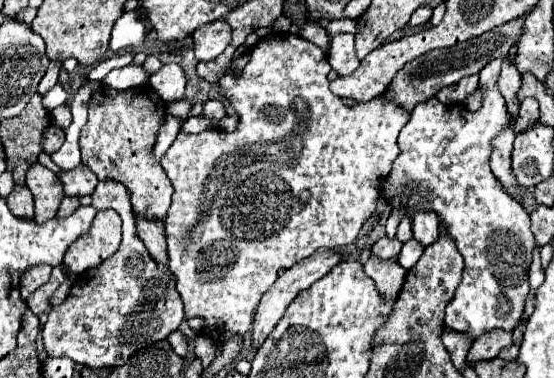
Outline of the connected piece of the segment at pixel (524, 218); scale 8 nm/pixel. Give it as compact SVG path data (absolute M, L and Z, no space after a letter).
M480 75L482 107L476 113L446 107L436 97L418 103L412 111L412 119L400 131L400 155L392 163L390 175L378 181L380 197L388 201L392 209L404 207L408 217L414 217L418 211L434 211L440 219L440 225L444 225L446 233L456 241L458 251L464 257L464 273L454 299L445 309L444 324L448 329L470 333L472 339L488 329L512 331L516 327L524 309L526 295L530 293L528 267L536 247L526 209L504 191L502 183L490 171L490 141L506 123L506 101L496 87L496 79L498 75Z

